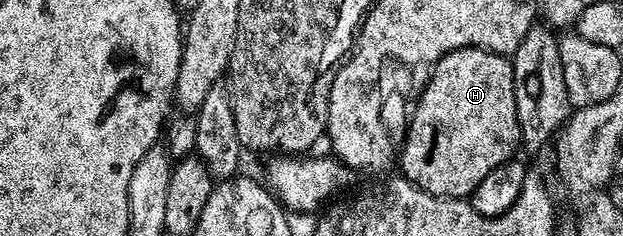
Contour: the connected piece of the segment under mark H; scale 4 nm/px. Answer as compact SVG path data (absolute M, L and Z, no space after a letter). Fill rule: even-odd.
M451 49L449 54L442 54L438 59L424 85L425 90L421 93L421 102L418 103L417 110L414 113L412 110L405 139L399 150L399 165L401 161L400 176L436 197L468 198L475 191L475 187L479 187L479 183L483 183L483 179L487 179L487 175L491 175L491 171L495 171L495 167L499 167L503 162L510 160L516 154L513 152L519 149L522 144L519 119L516 118L515 79L513 78L512 60L506 54L493 53L489 49Z

